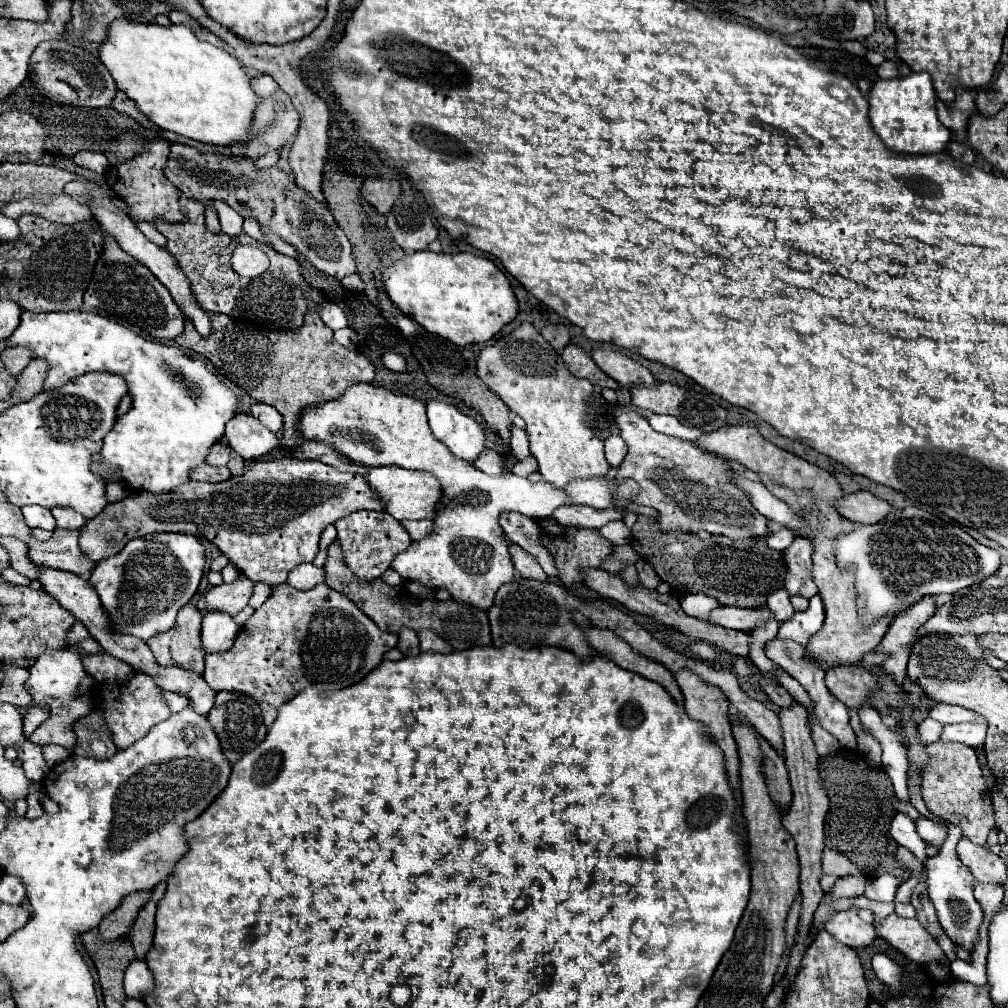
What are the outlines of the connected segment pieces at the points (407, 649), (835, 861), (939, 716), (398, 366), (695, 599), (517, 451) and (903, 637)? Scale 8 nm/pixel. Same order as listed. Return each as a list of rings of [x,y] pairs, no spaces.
[[[401,628],[397,648],[403,652],[403,656],[419,656],[421,650],[419,650],[419,638],[417,638],[417,632],[413,632],[411,628]]]
[[[825,850],[823,852],[823,872],[825,874],[833,874],[833,876],[855,876],[855,874],[861,874],[857,870],[857,866],[853,866],[847,856],[835,852],[835,850]]]
[[[937,702],[931,710],[929,710],[929,718],[941,722],[941,724],[953,724],[953,722],[965,722],[965,720],[977,720],[983,718],[981,714],[961,708],[961,706],[951,706],[951,704],[943,704]]]
[[[389,352],[389,360],[383,360],[383,364],[385,364],[385,368],[389,368],[393,372],[399,372],[399,374],[407,372],[405,358],[401,354],[397,354],[397,352]]]
[[[687,594],[683,600],[681,600],[681,608],[685,614],[693,616],[693,618],[699,618],[699,620],[705,620],[709,618],[709,612],[713,608],[717,608],[719,602],[705,596],[705,594]]]
[[[515,424],[511,426],[511,450],[513,450],[513,456],[517,460],[523,460],[525,456],[529,456],[529,442],[527,442],[527,436],[525,436],[525,430],[517,428]]]
[[[925,596],[925,600],[919,600],[917,604],[913,604],[913,608],[901,612],[901,616],[893,620],[883,642],[877,646],[877,650],[889,654],[889,658],[881,664],[881,668],[889,672],[899,686],[905,680],[905,668],[911,652],[909,644],[913,642],[919,626],[925,624],[935,614],[935,610],[937,606],[933,604],[933,596]]]

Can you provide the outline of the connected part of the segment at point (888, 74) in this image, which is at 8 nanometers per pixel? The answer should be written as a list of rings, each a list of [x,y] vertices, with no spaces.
[[[885,60],[881,66],[877,66],[877,76],[883,78],[883,80],[895,78],[897,74],[899,74],[899,72],[897,72],[897,66],[895,66],[895,62],[891,62],[891,60]]]

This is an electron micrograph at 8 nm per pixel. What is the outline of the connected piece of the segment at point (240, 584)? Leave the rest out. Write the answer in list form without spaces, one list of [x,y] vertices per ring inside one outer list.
[[[239,576],[231,584],[223,582],[219,586],[213,586],[207,592],[207,606],[203,614],[207,614],[207,610],[223,610],[229,616],[235,616],[249,604],[251,594],[253,594],[253,580],[249,580],[247,576]]]

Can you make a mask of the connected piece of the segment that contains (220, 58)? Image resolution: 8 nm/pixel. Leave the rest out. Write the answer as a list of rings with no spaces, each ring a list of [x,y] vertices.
[[[113,20],[107,32],[107,42],[99,46],[99,60],[113,76],[117,90],[125,92],[125,96],[135,102],[137,110],[159,128],[215,146],[235,146],[247,138],[253,138],[253,110],[257,108],[259,100],[249,84],[249,76],[243,72],[239,62],[223,48],[197,40],[189,26],[161,26],[155,22],[137,24],[129,20]]]

